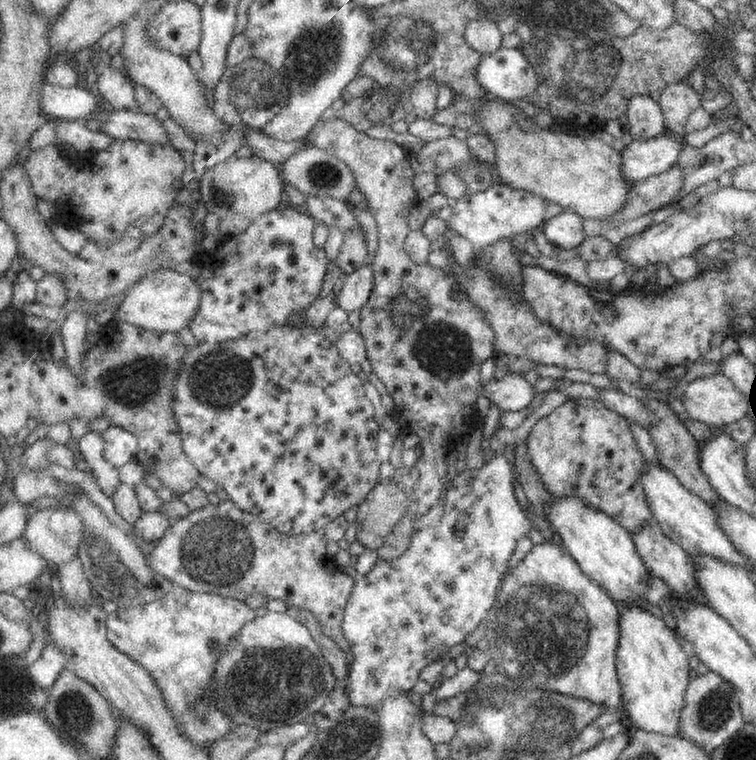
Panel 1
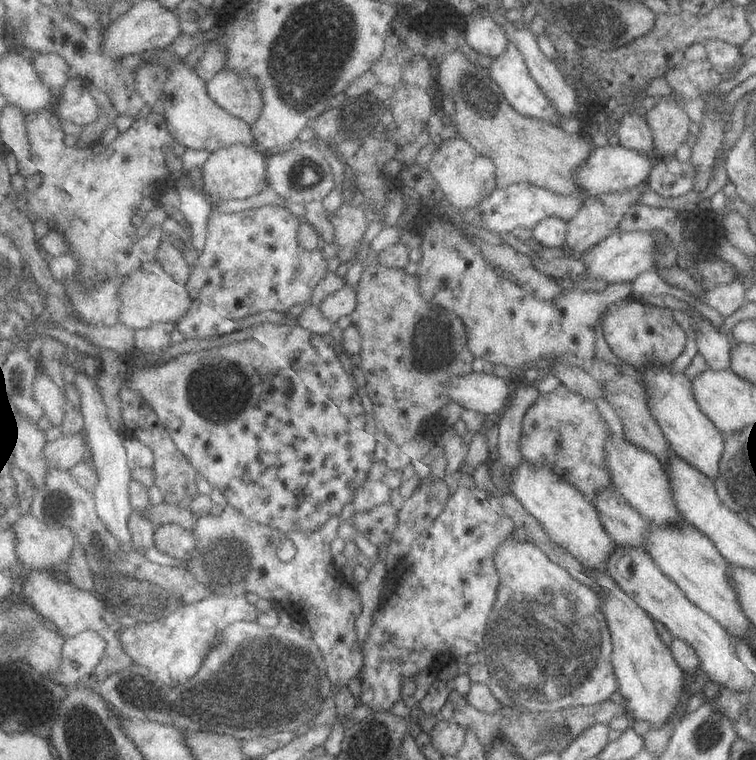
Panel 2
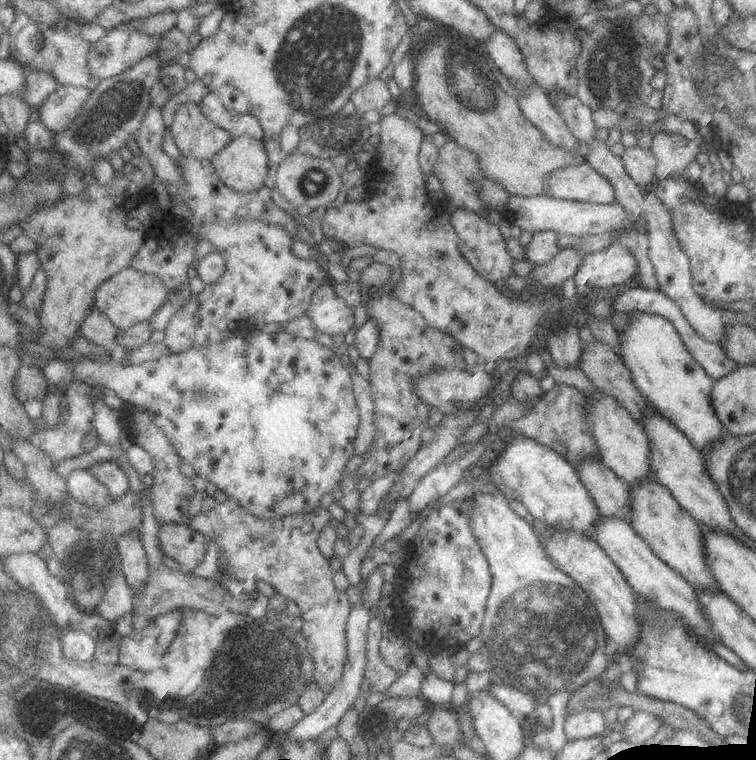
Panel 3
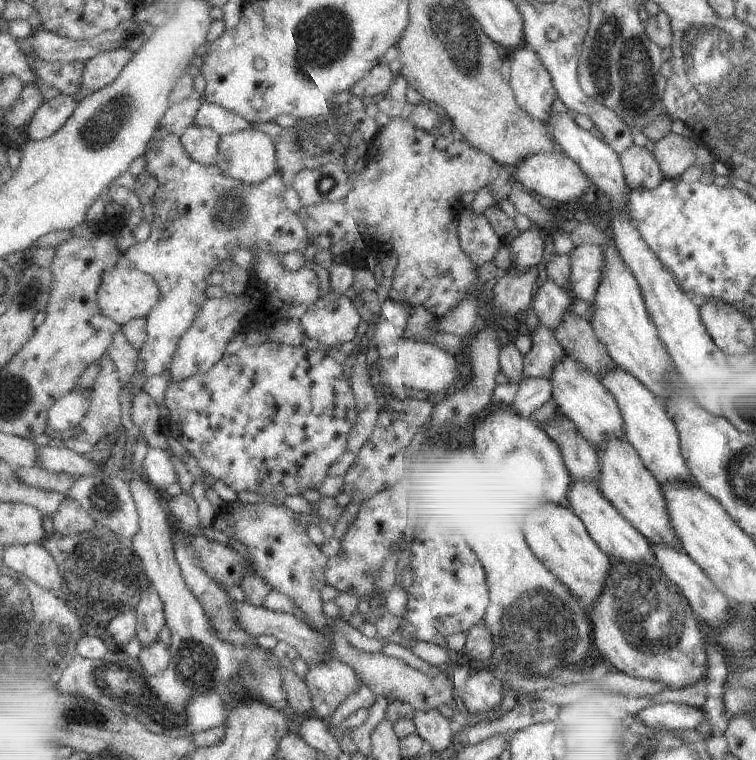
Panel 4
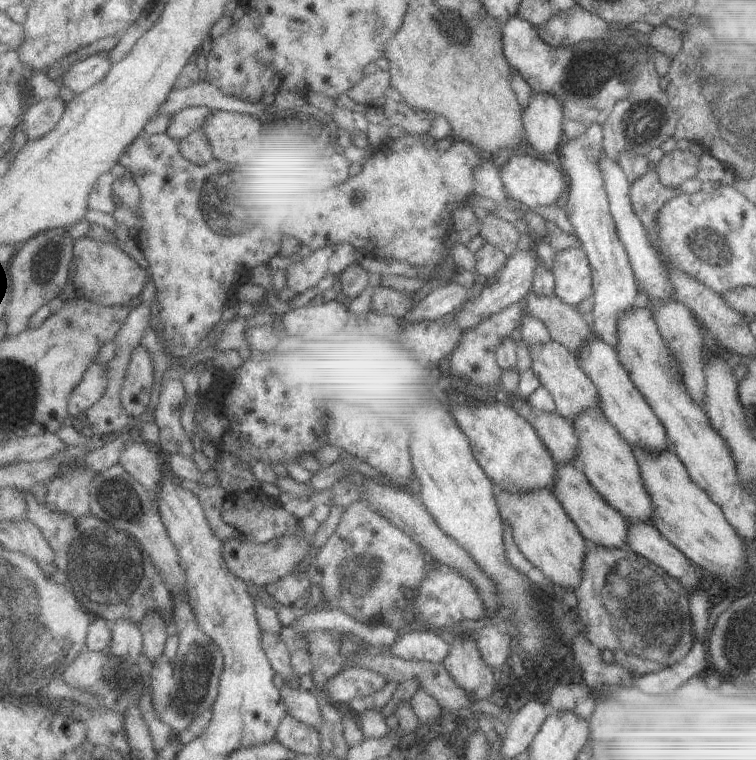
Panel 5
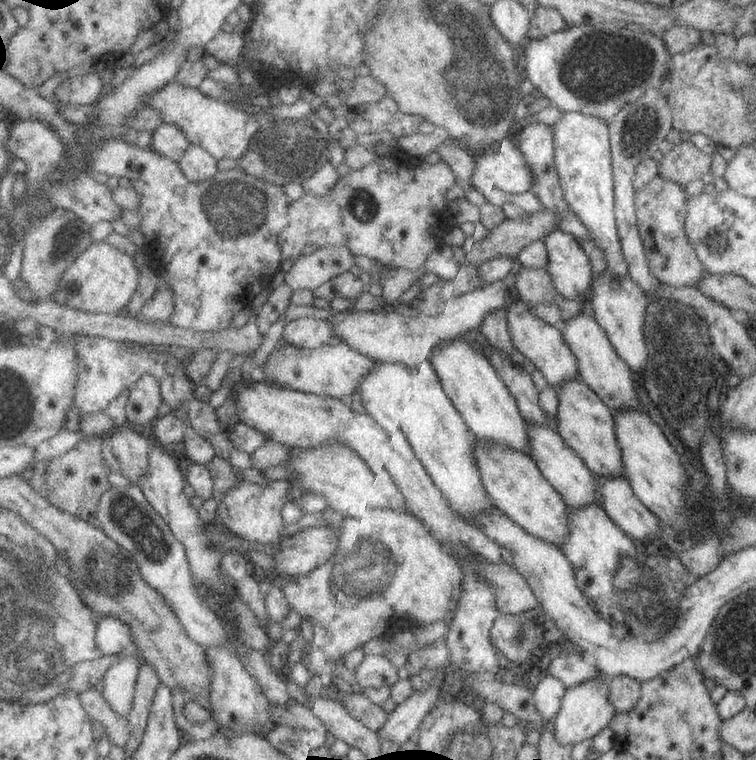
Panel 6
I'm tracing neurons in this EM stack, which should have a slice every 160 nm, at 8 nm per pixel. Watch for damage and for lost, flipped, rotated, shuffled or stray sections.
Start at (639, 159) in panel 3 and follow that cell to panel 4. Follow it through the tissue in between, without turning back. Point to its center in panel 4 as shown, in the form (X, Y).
(640, 166)

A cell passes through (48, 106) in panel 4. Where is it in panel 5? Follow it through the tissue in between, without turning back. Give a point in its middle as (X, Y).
(44, 115)

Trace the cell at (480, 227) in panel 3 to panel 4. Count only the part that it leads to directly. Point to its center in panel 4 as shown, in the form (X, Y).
(479, 241)

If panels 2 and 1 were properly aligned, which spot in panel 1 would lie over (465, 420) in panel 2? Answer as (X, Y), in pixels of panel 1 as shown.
(475, 421)

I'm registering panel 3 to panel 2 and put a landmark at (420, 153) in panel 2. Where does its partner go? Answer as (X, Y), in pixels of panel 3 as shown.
(423, 162)

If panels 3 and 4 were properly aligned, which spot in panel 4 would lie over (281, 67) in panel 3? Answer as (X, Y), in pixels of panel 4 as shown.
(287, 71)

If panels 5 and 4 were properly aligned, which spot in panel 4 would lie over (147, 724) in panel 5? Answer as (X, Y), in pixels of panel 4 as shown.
(149, 732)

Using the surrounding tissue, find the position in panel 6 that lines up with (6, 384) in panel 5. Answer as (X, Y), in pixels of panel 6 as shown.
(4, 391)

